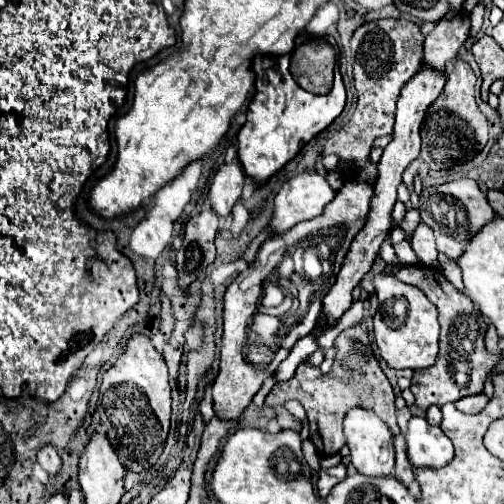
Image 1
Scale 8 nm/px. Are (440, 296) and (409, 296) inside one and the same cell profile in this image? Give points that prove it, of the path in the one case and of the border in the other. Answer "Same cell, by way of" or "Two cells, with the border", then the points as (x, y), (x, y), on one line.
Two cells, with the border (393, 275), (404, 283), (418, 287), (434, 303), (438, 310), (438, 323), (440, 326), (438, 356), (432, 367), (414, 371)

